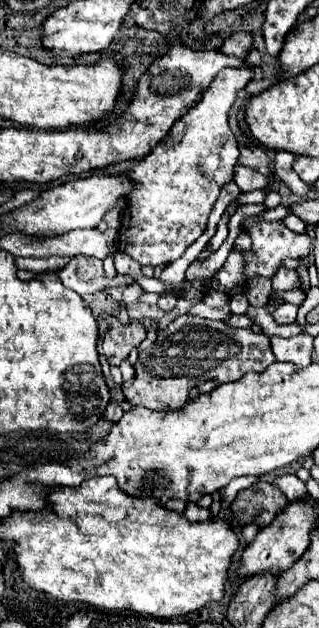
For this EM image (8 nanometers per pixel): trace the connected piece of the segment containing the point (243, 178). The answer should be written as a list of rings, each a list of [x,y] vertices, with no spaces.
[[[245,166],[235,168],[235,184],[241,188],[241,192],[253,192],[253,190],[267,190],[269,182],[265,176],[261,176],[255,170],[249,170]]]

